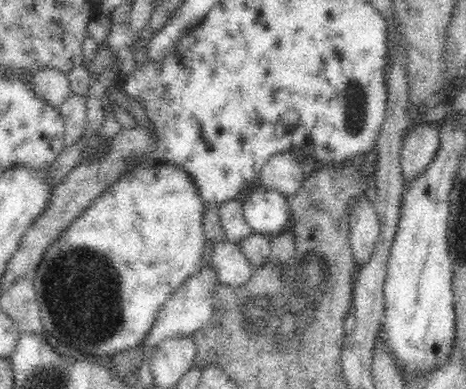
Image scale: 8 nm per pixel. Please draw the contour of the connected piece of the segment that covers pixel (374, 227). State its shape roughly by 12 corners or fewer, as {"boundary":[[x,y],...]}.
{"boundary":[[366,196],[348,208],[356,268],[372,258],[380,214]]}

